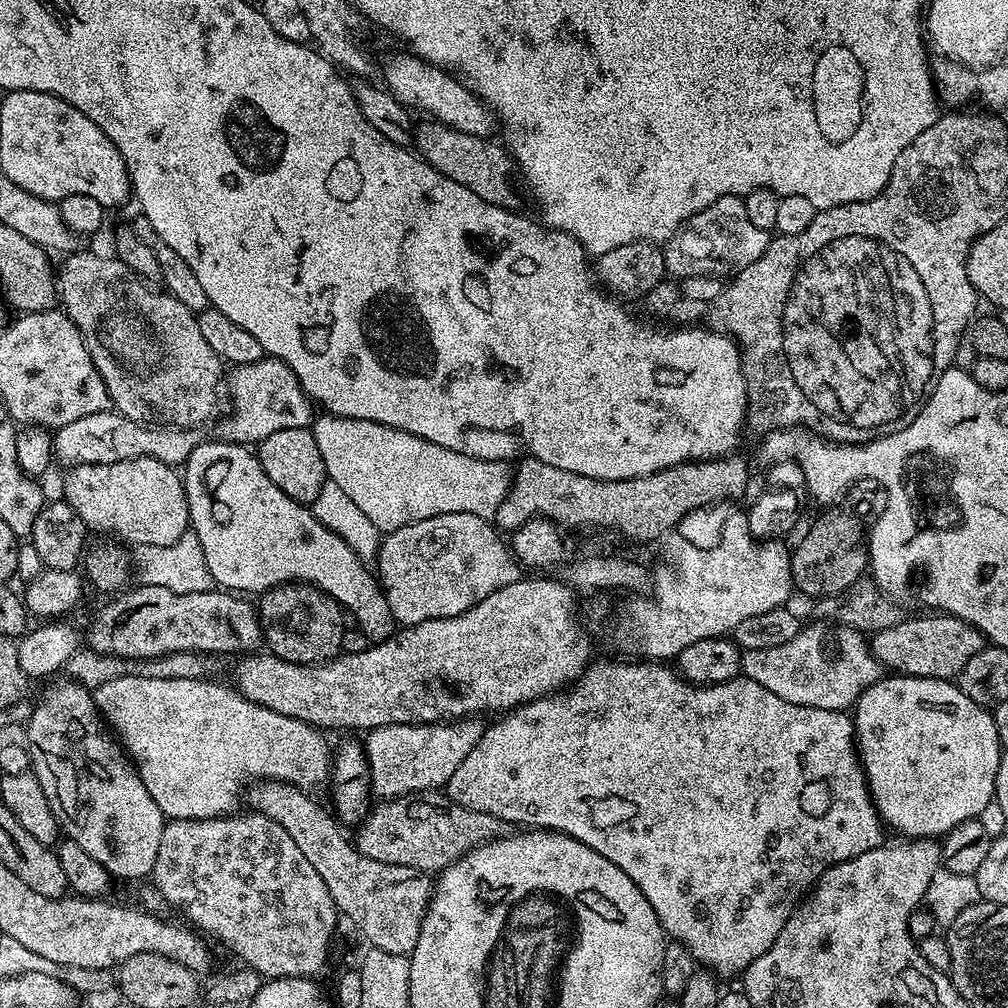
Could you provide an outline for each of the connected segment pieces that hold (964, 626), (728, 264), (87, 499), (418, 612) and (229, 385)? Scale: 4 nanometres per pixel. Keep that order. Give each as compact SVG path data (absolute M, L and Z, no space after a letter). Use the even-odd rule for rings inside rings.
M928 615L932 616L900 618L888 629L871 633L871 652L884 670L901 676L952 680L959 677L962 666L966 666L974 654L986 647L984 636L974 626L953 616Z
M723 196L710 202L706 210L691 216L663 245L664 271L672 278L694 275L731 278L762 258L769 239L769 229L750 222L741 197Z
M135 456L109 464L77 464L69 467L67 472L62 499L76 511L78 518L82 518L89 533L105 532L108 535L105 537L115 538L125 545L170 546L178 542L184 532L189 531L188 499L184 493L184 481L173 465L163 464L153 456Z
M465 512L435 515L434 518L412 521L389 531L381 541L376 557L378 580L390 605L393 621L400 626L440 617L454 617L472 609L503 586L513 585L522 578L522 566L512 554L509 545L500 538L501 533L485 517Z
M265 355L258 362L235 365L227 373L226 390L232 394L232 413L219 421L218 436L229 444L256 446L270 438L270 434L278 434L278 430L308 428L314 419L313 401L304 392L294 370L274 356Z

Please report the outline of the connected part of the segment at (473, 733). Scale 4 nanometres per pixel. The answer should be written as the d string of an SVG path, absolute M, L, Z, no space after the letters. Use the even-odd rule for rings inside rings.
M465 718L438 724L391 724L371 729L363 737L368 756L368 777L372 792L380 798L408 796L412 792L440 790L466 762L466 754L478 746L486 724L480 718Z

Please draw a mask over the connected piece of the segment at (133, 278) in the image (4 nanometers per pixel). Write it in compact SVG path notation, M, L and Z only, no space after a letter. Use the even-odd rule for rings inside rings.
M81 250L65 255L63 260L64 265L61 268L59 265L56 278L58 304L62 311L72 319L74 326L78 326L78 330L86 342L86 350L90 354L98 374L102 374L102 382L108 391L111 407L115 411L121 412L126 418L149 426L171 426L173 428L196 430L199 429L199 424L204 424L207 420L214 419L213 421L215 421L221 415L220 390L222 394L222 381L226 376L226 368L220 356L214 354L214 350L210 350L206 338L202 338L202 330L198 330L198 322L196 321L197 313L191 312L186 306L182 306L182 302L178 302L178 298L169 296L167 291L159 290L160 292L155 292L152 289L155 287L151 283L141 280L138 274L134 274L134 270L130 270L130 266L126 266L121 260L117 260L115 255L99 256L96 252Z

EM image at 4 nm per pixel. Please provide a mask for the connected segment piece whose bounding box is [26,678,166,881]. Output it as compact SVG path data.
M71 678L65 681L65 684L56 684L45 690L44 697L37 704L35 702L26 721L31 771L35 772L50 806L62 821L63 835L78 842L94 862L102 862L109 876L117 881L140 880L151 873L155 864L166 818L162 810L158 810L154 798L150 798L150 790L146 790L137 774L136 765L106 731L93 693Z

